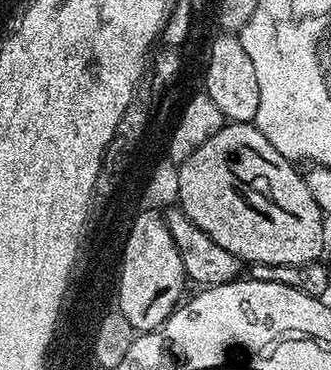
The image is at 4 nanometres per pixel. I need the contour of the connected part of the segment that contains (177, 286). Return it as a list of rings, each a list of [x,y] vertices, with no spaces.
[[[137,210],[128,230],[118,268],[120,314],[140,333],[163,327],[181,302],[184,283],[186,276],[182,269],[182,257],[178,257],[178,245],[174,245],[174,237],[170,237],[170,229],[166,229],[163,214],[159,210]]]

